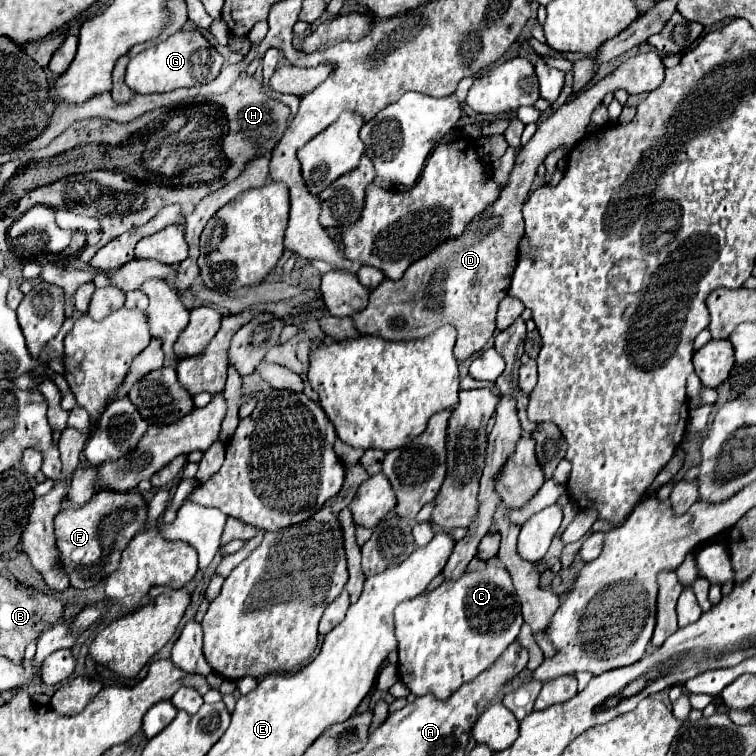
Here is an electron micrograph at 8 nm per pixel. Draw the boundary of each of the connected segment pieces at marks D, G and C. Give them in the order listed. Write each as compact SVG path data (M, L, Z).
M641 52L629 56L617 70L563 104L537 126L535 136L527 142L525 148L519 150L517 164L499 200L481 212L479 218L467 226L467 232L459 236L459 240L443 242L437 250L411 264L401 280L391 282L385 278L379 288L371 290L367 308L351 316L353 326L361 334L379 336L383 340L413 340L431 334L435 328L439 328L439 324L453 324L457 330L455 358L461 362L479 352L495 334L497 304L503 296L507 296L511 272L517 265L517 244L525 232L521 206L531 190L537 168L553 150L561 146L571 150L577 142L583 140L585 128L591 122L595 108L603 104L607 94L615 94L617 90L625 90L627 94L651 92L663 82L663 78L665 66L661 56L657 52Z
M179 30L171 34L167 40L145 48L137 56L133 56L127 64L125 84L135 94L161 94L171 92L175 88L189 88L189 86L203 86L211 82L223 64L223 56L209 44L209 40L197 30Z
M489 564L481 572L467 572L459 580L443 582L433 592L405 600L395 608L399 676L415 696L451 696L515 642L521 624L521 604L505 568Z

